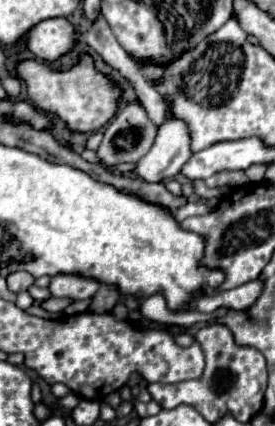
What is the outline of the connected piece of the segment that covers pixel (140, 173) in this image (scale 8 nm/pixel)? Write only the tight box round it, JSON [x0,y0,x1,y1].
[133,99,191,183]

